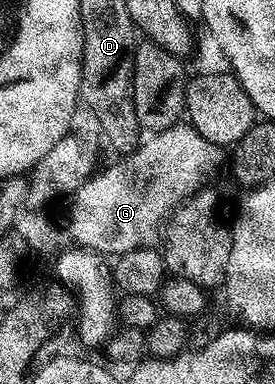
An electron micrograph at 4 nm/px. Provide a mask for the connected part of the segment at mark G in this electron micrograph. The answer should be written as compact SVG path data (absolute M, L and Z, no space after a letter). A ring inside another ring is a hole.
M189 124L169 126L149 135L138 149L119 157L107 170L99 169L79 190L75 190L70 202L69 237L79 247L94 250L105 256L117 256L124 252L140 249L144 244L153 243L153 238L160 234L164 219L179 204L186 201L197 190L203 189L214 170L215 146Z

